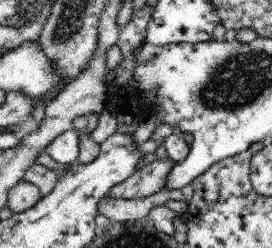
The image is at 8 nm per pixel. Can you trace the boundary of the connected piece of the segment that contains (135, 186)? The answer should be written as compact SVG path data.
M172 159L146 161L128 178L108 190L110 199L134 200L162 191L166 178L176 162Z

